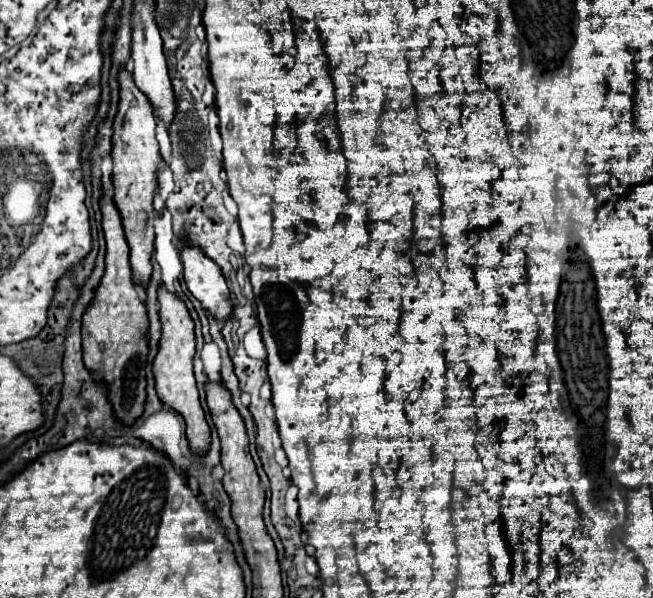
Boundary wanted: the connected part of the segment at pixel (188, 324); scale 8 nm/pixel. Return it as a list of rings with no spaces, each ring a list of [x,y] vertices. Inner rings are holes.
[[[164,287],[158,291],[158,303],[160,303],[160,323],[162,323],[162,339],[160,349],[154,359],[154,379],[156,379],[156,391],[160,401],[168,407],[180,413],[186,421],[186,437],[190,443],[190,451],[196,455],[204,455],[210,447],[210,429],[204,417],[204,411],[200,407],[196,379],[192,371],[192,359],[194,359],[194,323],[190,319],[190,313],[186,305],[172,293],[168,293]]]

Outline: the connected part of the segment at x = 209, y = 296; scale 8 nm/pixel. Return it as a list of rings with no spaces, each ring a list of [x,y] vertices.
[[[184,247],[182,263],[188,291],[216,321],[228,321],[234,303],[230,299],[230,289],[220,273],[220,267],[210,261],[198,247]]]

